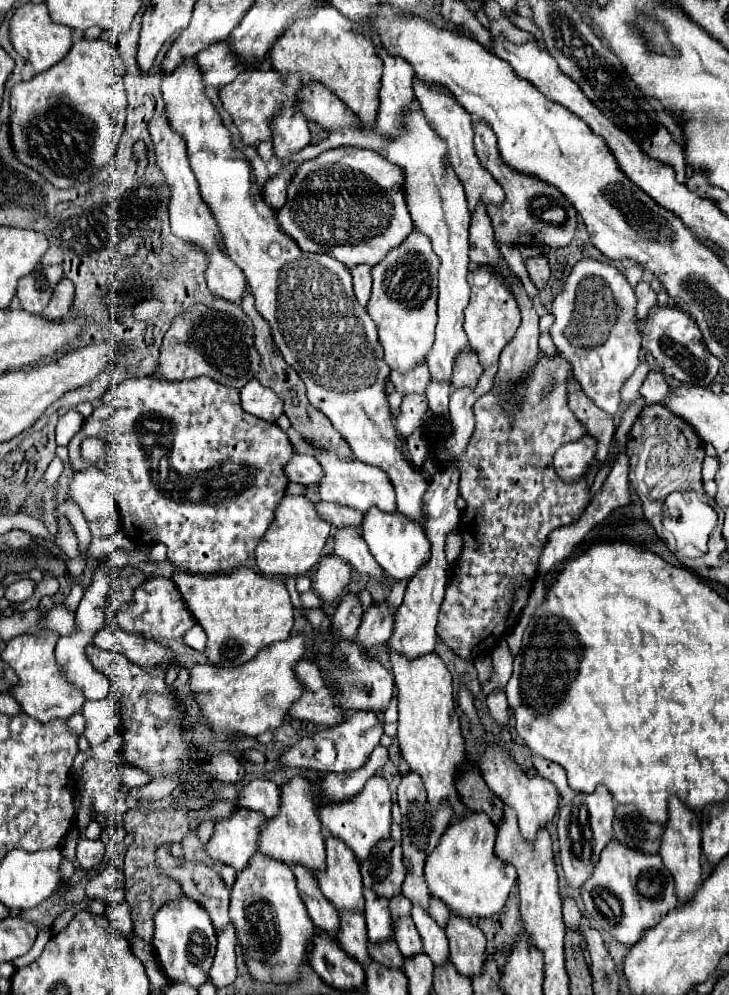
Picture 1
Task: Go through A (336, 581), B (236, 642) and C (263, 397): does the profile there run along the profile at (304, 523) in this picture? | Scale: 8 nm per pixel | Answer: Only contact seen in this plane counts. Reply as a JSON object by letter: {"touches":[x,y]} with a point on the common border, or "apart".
{"A":{"touches":[317,564]},"B":{"touches":[269,576]},"C":"apart"}

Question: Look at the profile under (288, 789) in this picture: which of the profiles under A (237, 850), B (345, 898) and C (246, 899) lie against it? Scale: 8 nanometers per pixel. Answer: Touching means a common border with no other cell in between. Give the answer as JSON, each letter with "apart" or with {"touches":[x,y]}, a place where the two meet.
{"A":{"touches":[258,834]},"B":{"touches":[325,853]},"C":{"touches":[273,858]}}

